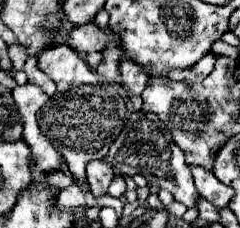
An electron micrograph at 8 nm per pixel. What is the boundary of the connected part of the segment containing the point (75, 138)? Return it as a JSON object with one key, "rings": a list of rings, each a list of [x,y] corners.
{"rings":[[[52,45],[38,57],[38,67],[56,83],[56,93],[38,111],[38,125],[44,137],[60,151],[76,179],[86,181],[86,163],[104,159],[108,147],[124,127],[126,105],[116,87],[102,81],[90,65],[68,45]]]}

